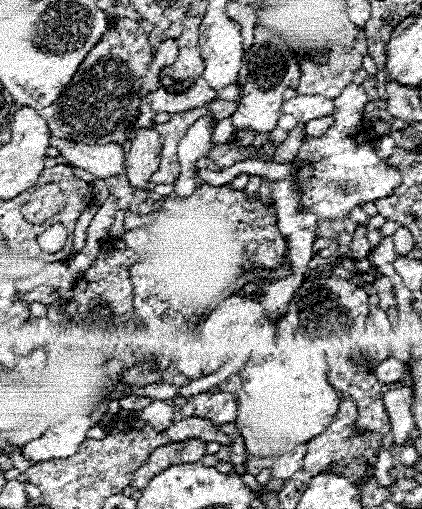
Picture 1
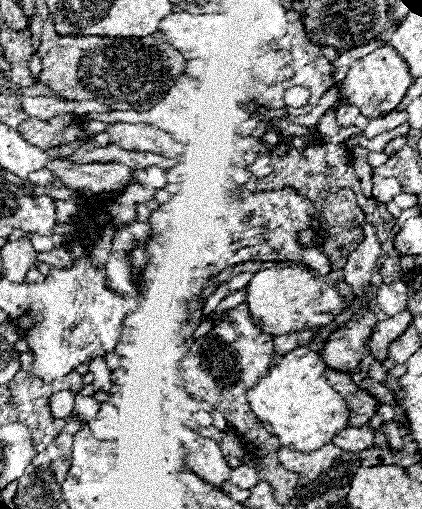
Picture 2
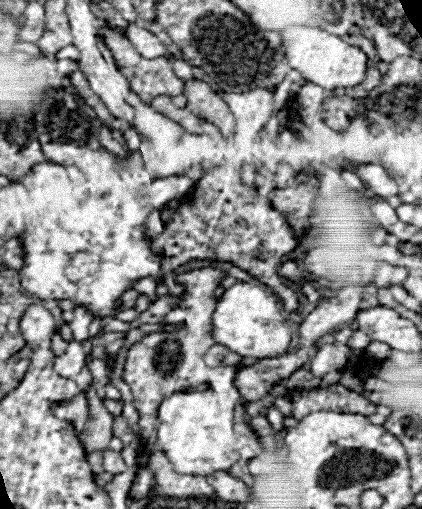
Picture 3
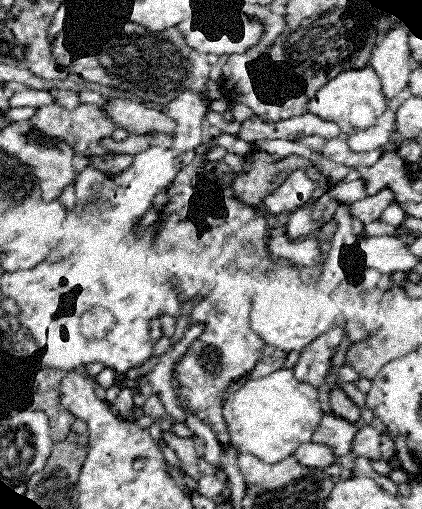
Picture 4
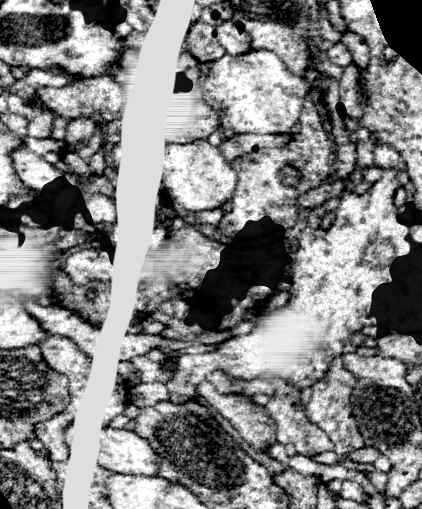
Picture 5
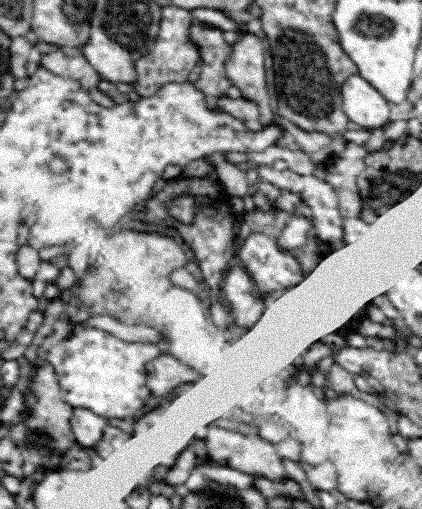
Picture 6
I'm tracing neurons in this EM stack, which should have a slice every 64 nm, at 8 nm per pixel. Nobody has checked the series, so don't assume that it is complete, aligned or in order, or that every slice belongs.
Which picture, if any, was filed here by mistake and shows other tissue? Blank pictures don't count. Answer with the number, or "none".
none

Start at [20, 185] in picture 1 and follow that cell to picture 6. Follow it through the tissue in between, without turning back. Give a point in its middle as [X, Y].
[366, 108]

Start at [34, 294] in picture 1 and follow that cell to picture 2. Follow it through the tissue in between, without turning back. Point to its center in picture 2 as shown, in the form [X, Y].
[347, 115]

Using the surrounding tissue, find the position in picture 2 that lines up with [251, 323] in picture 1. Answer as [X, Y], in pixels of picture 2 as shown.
[258, 307]

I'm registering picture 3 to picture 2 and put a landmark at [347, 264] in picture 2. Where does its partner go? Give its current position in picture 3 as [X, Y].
[312, 314]

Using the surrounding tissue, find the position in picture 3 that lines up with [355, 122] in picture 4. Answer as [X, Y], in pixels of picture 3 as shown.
[411, 193]

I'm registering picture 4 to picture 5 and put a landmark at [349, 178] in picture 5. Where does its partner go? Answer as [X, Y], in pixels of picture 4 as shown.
[156, 378]

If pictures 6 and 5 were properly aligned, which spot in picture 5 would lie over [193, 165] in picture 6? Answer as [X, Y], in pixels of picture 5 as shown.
[258, 317]

